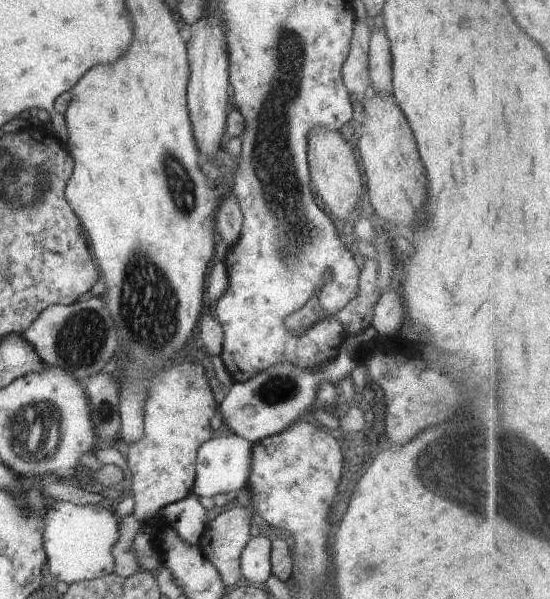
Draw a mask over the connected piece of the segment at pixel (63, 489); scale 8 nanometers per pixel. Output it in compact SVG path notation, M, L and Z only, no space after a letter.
M49 479L40 480L42 484L42 492L45 497L49 496L64 502L71 502L77 505L98 504L100 494L96 489L86 489L74 485L74 483L65 483L62 481L55 481Z

